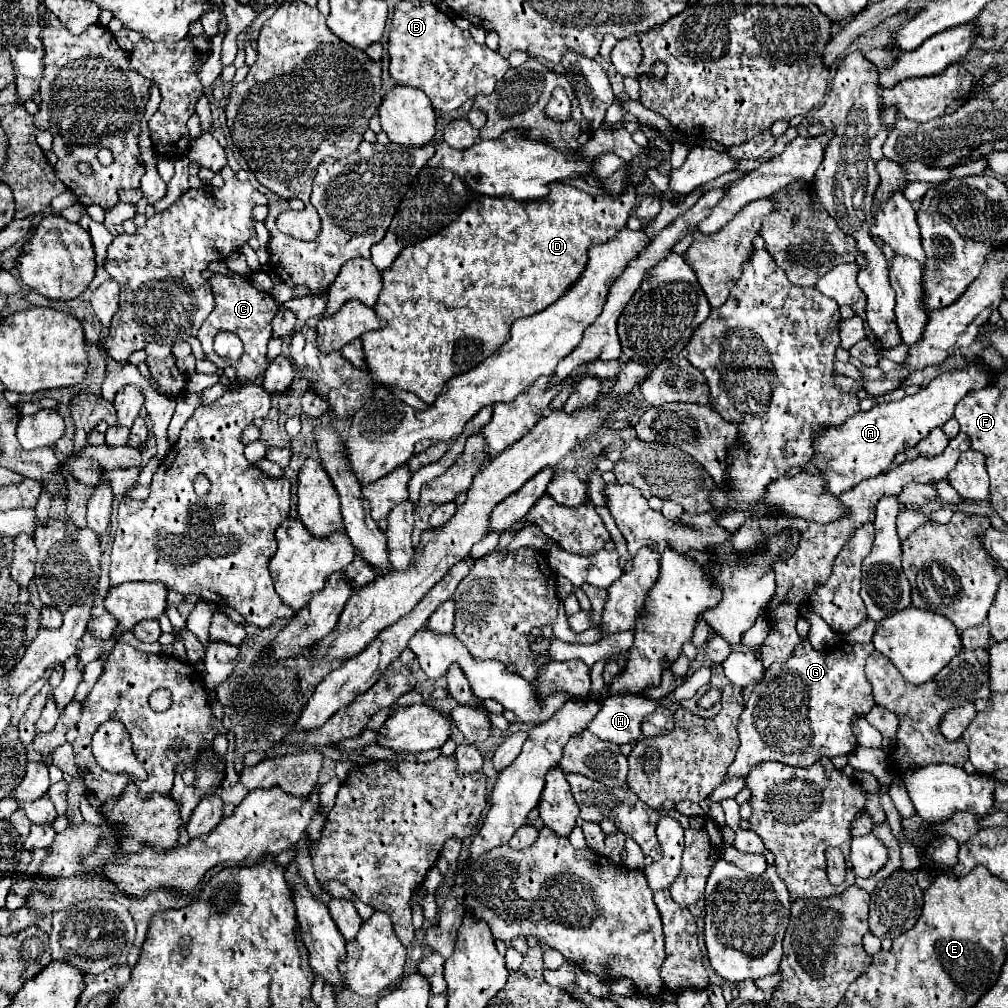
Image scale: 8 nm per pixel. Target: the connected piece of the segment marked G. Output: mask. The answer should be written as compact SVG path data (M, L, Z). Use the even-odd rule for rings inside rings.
M807 638L795 648L793 656L785 662L771 664L763 678L753 686L751 696L745 704L745 710L741 714L739 722L739 740L741 746L737 750L735 762L731 764L727 776L747 776L753 766L759 762L775 760L789 766L811 766L819 758L835 758L835 756L847 756L857 748L855 734L851 730L851 722L855 716L865 716L873 708L873 696L871 686L865 678L865 660L873 652L873 644L849 644L847 640L841 640L839 644L833 644L831 648L819 652L811 646Z

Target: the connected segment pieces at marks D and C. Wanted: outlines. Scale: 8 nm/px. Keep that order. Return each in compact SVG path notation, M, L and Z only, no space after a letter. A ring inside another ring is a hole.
M559 184L543 200L519 202L509 196L475 198L455 222L439 234L405 248L395 266L391 266L391 272L383 272L383 290L375 312L387 320L387 326L361 336L369 374L385 386L397 386L433 404L451 376L467 372L509 340L509 328L517 318L537 314L557 302L585 270L589 246L595 242L603 244L623 230L633 208L633 186L619 198L589 196L583 190Z
M215 274L211 278L211 286L213 286L213 294L215 294L215 310L203 322L203 326L199 328L199 336L197 336L205 350L205 356L207 356L207 360L215 362L219 368L233 366L237 372L237 382L241 382L241 384L255 382L257 376L263 374L269 364L269 360L265 358L265 352L267 352L267 342L271 340L271 320L277 314L277 302L269 294L255 290L251 286L251 282L239 274L233 274L233 276ZM223 330L233 332L241 338L245 350L243 350L243 356L239 358L239 362L227 362L215 354L213 338L217 332L223 332Z

